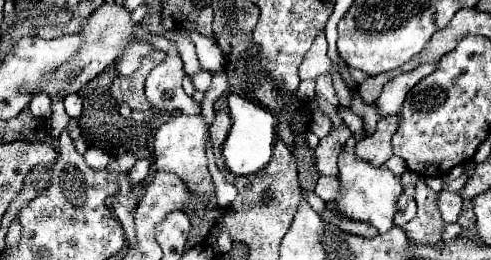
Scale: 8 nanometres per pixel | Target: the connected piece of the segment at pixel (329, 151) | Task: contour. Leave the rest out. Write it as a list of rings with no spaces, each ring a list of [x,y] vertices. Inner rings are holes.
[[[343,124],[339,128],[331,128],[329,136],[321,138],[321,142],[315,150],[319,174],[323,174],[323,176],[337,176],[339,174],[339,170],[337,170],[339,152],[341,152],[341,148],[349,136],[351,136],[351,130]]]

